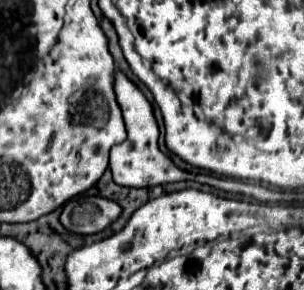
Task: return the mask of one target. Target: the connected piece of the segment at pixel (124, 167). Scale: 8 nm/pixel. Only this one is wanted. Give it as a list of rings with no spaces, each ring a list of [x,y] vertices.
[[[121,71],[115,73],[115,93],[117,93],[119,107],[123,111],[123,119],[125,119],[125,127],[127,127],[127,139],[110,150],[108,166],[113,173],[113,181],[117,185],[123,185],[123,187],[155,187],[155,185],[195,179],[193,173],[189,175],[187,171],[181,171],[179,167],[175,167],[171,163],[171,159],[167,159],[159,151],[159,145],[157,145],[159,127],[157,127],[157,121],[153,117],[151,103]]]

